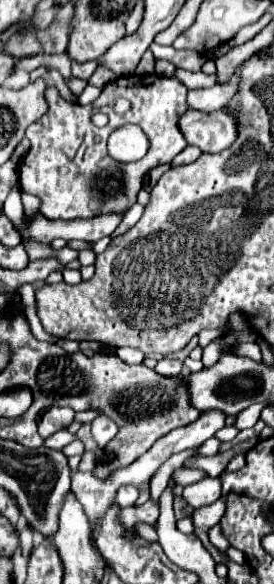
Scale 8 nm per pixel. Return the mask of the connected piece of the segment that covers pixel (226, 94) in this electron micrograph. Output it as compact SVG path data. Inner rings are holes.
M234 73L226 83L218 83L212 89L192 89L188 91L188 105L198 111L216 111L236 95L238 85L240 75Z

